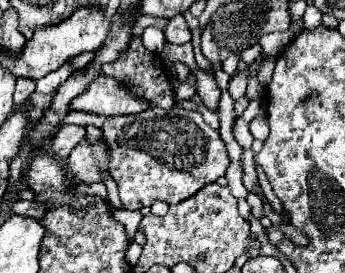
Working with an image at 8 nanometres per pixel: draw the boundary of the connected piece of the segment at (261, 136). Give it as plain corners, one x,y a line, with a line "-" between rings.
265,116
255,118
255,120
251,122
249,130
251,130
253,138
257,138
257,140
265,140
265,138
269,136
269,122
267,122
267,118
265,118

